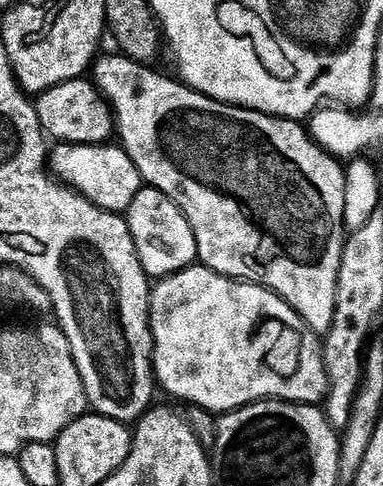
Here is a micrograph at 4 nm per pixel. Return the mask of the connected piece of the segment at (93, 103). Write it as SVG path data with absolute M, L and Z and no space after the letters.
M86 77L74 78L65 84L57 84L38 95L34 103L39 123L48 139L72 146L101 146L112 141L115 129L115 114L94 81Z

